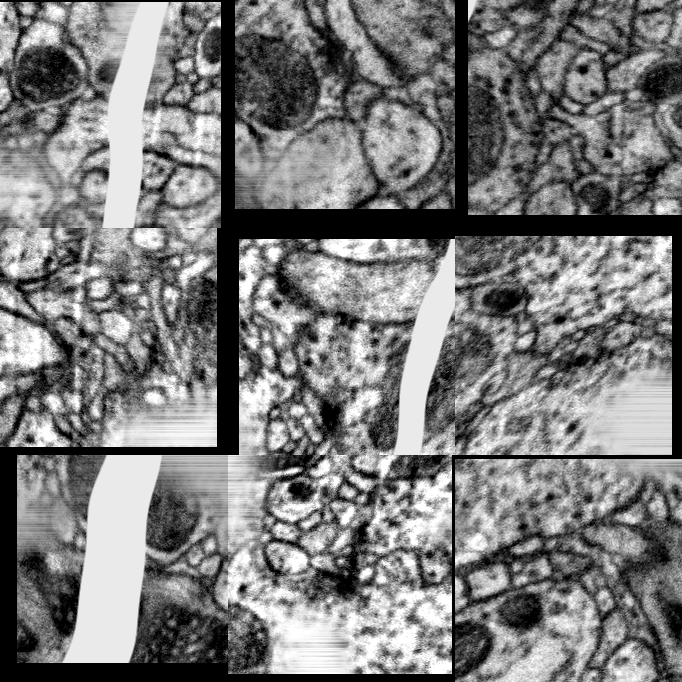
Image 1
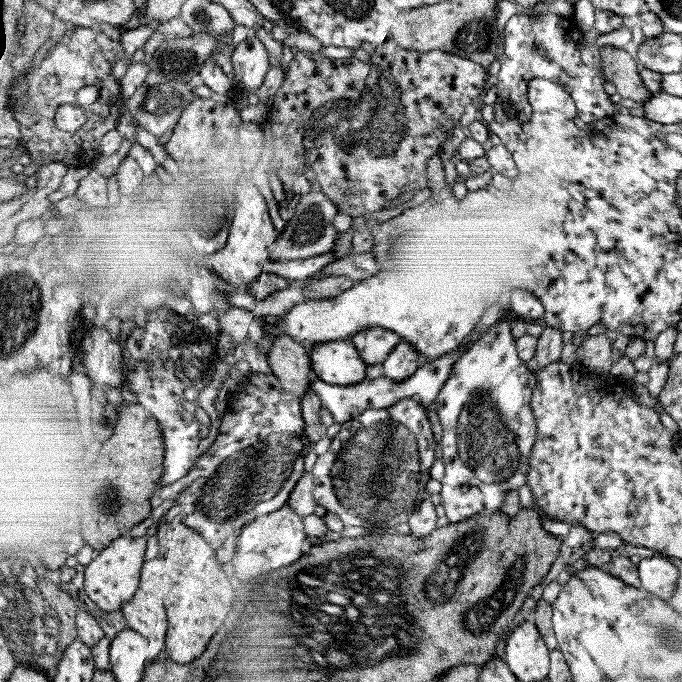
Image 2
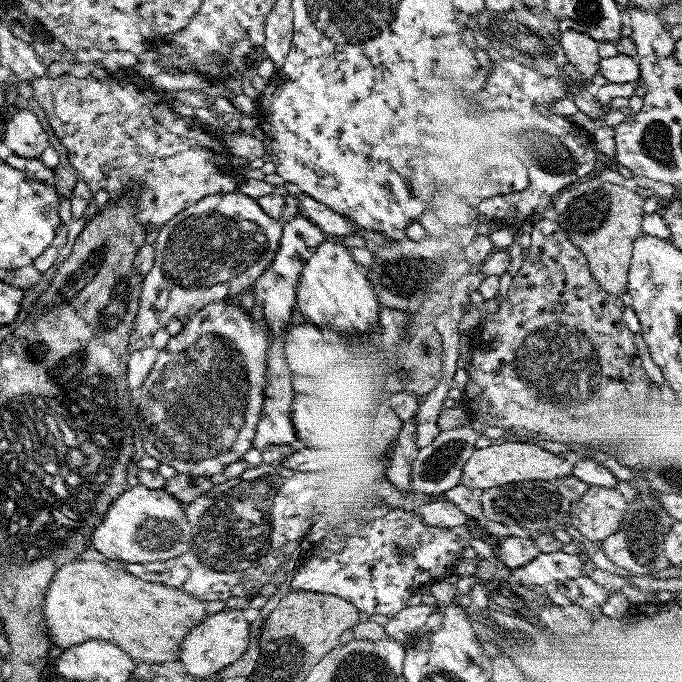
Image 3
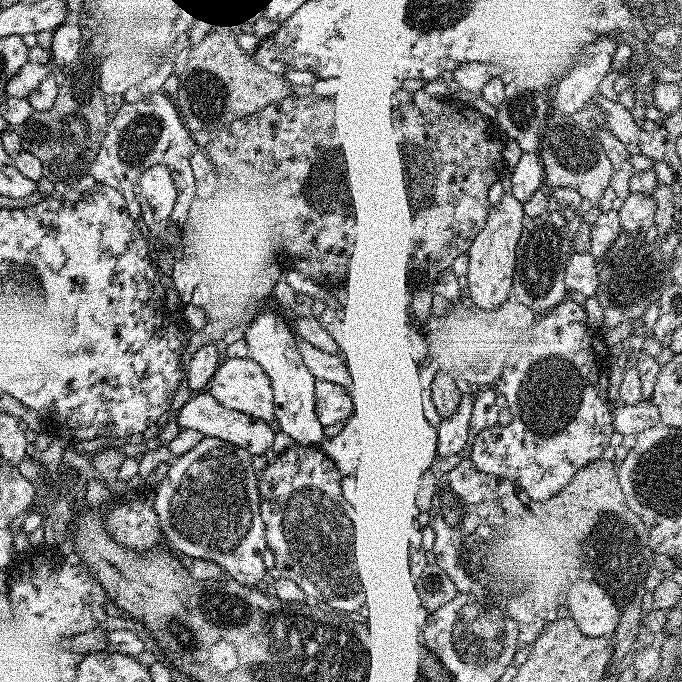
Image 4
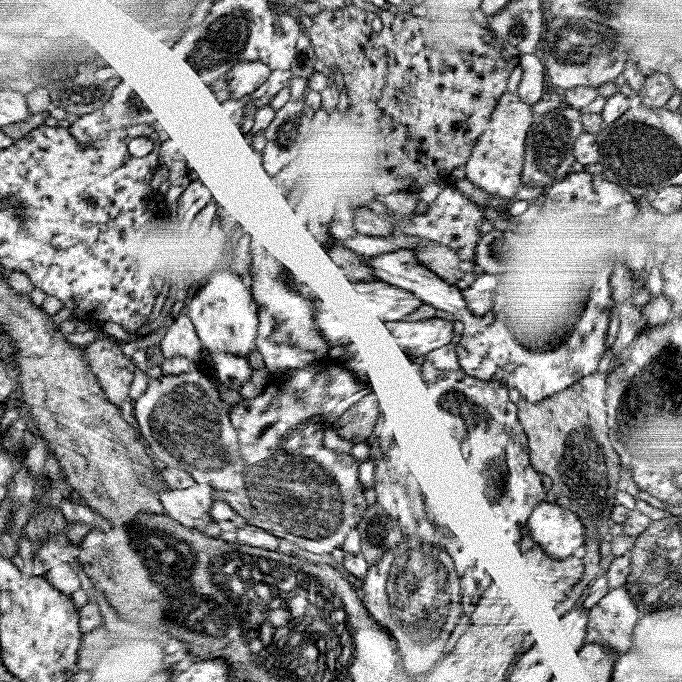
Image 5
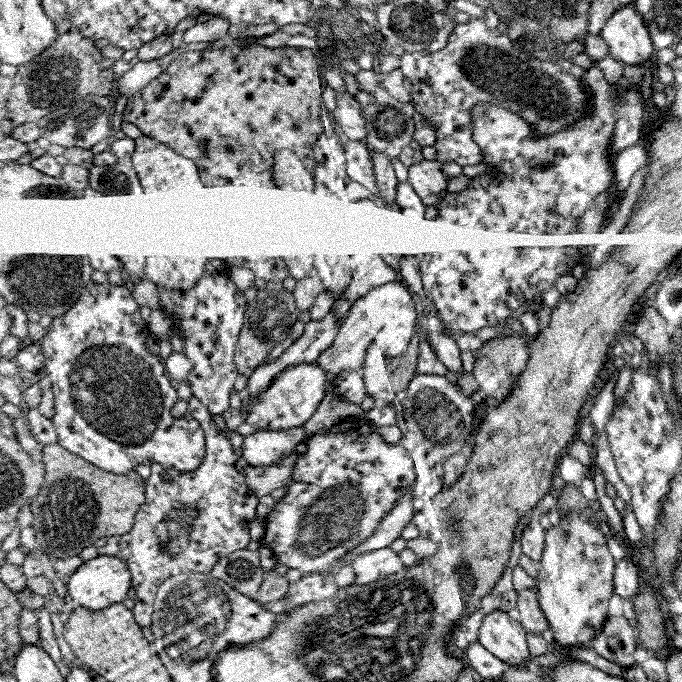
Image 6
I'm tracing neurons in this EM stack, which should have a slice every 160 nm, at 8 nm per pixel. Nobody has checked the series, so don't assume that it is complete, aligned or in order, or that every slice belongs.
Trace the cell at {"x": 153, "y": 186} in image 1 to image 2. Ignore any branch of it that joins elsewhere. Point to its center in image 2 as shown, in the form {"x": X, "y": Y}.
{"x": 378, "y": 345}

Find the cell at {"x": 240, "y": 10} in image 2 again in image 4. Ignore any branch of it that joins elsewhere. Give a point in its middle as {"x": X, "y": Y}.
{"x": 470, "y": 77}

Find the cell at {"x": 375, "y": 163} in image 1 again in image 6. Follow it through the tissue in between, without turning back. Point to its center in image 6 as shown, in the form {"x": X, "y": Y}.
{"x": 105, "y": 579}

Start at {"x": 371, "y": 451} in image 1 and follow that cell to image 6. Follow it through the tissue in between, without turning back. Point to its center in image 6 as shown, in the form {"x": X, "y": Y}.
{"x": 228, "y": 108}

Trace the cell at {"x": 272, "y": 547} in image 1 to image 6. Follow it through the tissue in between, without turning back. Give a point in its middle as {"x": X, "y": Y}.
{"x": 627, "y": 32}

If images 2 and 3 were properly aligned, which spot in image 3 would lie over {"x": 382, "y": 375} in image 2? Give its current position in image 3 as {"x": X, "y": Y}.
{"x": 288, "y": 378}

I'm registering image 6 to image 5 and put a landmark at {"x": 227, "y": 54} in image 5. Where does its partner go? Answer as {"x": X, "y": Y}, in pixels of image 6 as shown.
{"x": 471, "y": 68}

